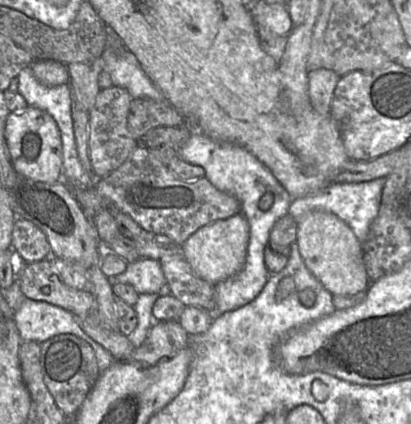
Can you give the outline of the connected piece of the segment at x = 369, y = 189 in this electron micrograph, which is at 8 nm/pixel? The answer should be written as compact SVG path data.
M385 178L364 183L335 183L319 193L302 198L292 198L289 214L296 221L312 212L333 214L352 230L357 240L362 244L378 214L380 197L385 183Z

